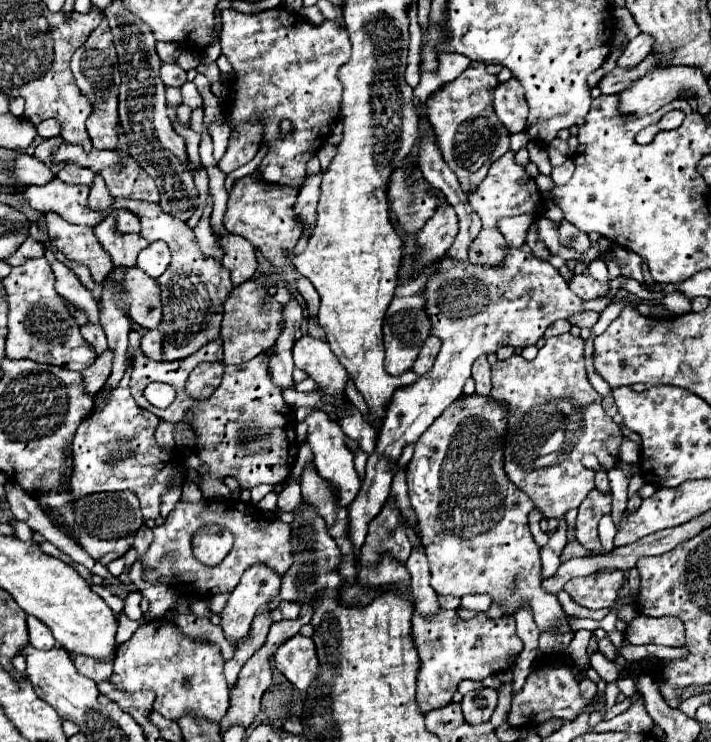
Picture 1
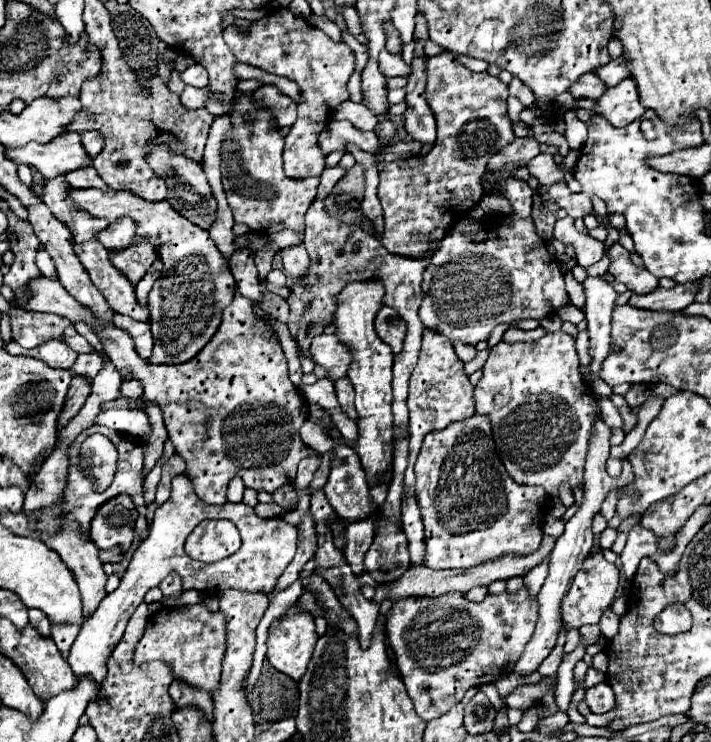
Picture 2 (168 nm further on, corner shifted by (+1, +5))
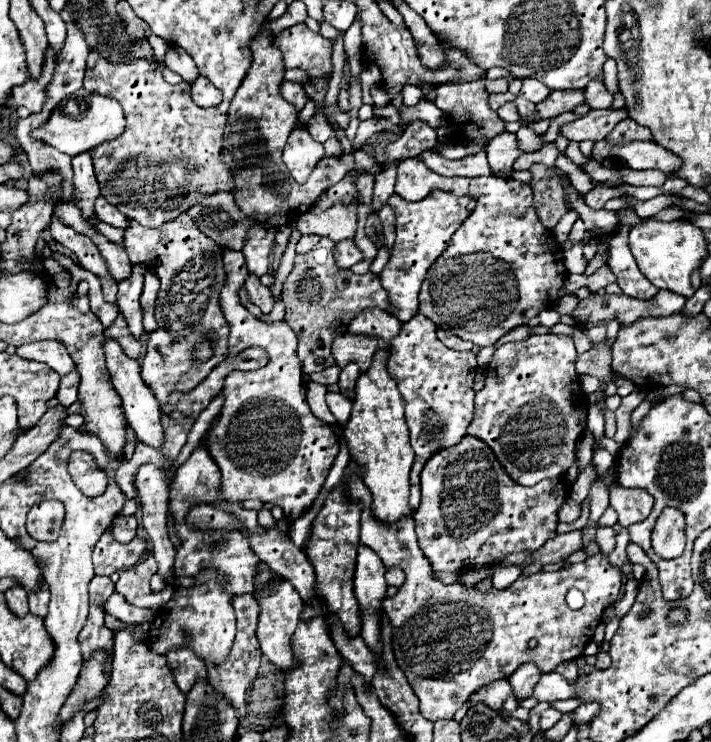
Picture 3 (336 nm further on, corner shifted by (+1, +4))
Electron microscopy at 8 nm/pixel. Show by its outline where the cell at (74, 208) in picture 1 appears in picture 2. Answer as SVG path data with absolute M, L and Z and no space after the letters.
M71 189L69 199L93 217L119 221L129 217L137 223L135 239L147 239L163 261L161 277L149 293L151 333L155 339L153 355L147 359L153 365L177 365L191 361L215 335L221 325L223 309L233 301L235 283L227 261L215 247L209 231L189 223L167 201L149 203L127 191L97 191Z

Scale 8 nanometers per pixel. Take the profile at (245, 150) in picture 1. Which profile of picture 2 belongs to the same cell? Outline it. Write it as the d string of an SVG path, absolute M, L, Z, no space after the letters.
M263 85L253 93L255 101L261 101L273 115L281 127L291 127L297 119L297 103L283 95L275 85Z

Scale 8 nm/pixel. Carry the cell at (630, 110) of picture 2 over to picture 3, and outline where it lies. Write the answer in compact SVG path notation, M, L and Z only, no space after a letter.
M627 108L589 110L585 116L577 118L575 122L561 126L561 134L575 142L581 142L581 140L599 142L599 140L605 140L605 136L625 118L627 118Z

